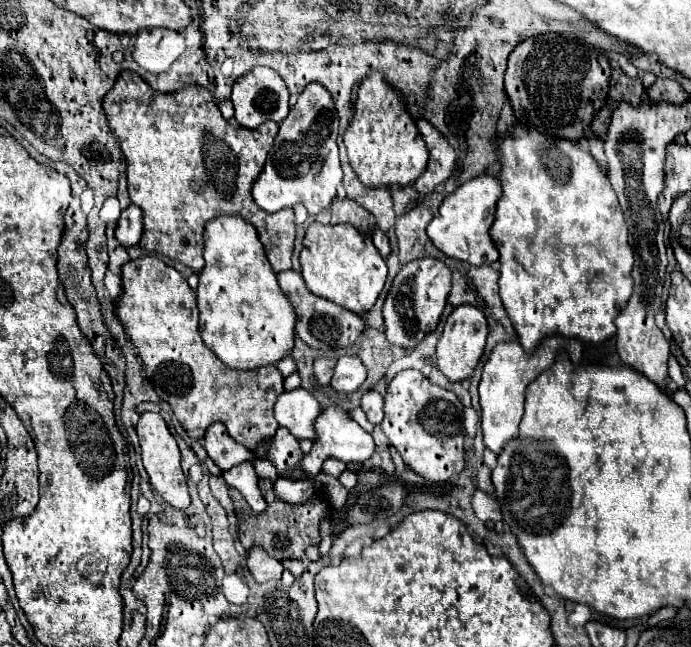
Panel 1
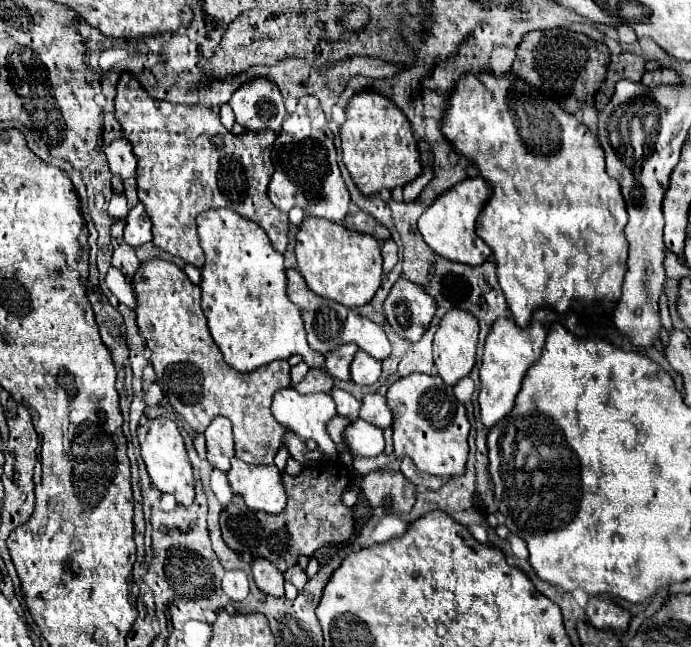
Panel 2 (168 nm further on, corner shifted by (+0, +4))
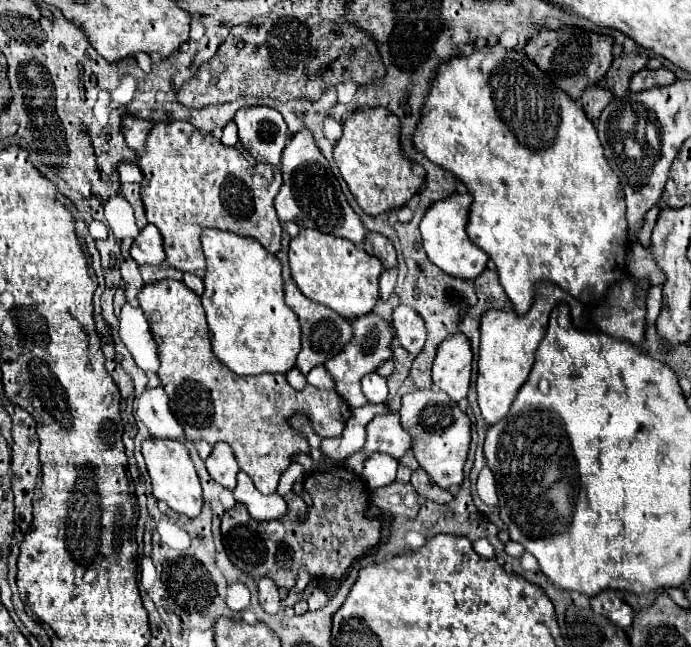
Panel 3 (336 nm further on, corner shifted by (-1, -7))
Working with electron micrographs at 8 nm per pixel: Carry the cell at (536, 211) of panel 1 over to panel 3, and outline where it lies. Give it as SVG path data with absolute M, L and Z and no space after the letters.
M496 43L486 49L476 49L468 57L454 57L448 63L442 63L438 69L434 87L424 101L422 119L420 119L420 125L414 135L414 145L432 163L454 173L466 185L468 193L474 197L466 233L468 233L470 241L476 243L480 249L484 249L490 255L490 259L494 261L496 271L500 275L500 285L504 287L504 291L506 291L508 299L512 301L514 311L518 315L528 313L528 309L532 307L534 297L536 297L536 287L544 281L556 283L562 289L568 287L568 293L572 293L574 297L580 293L580 289L590 289L594 293L594 297L600 299L608 293L608 287L612 287L626 275L626 251L628 251L630 241L628 241L628 227L626 227L626 203L624 203L624 191L620 191L620 181L618 181L616 173L608 167L600 139L596 135L596 129L594 129L592 121L586 117L582 105L578 101L572 101L558 87L554 87L554 83L524 55L524 51L520 51L520 53L508 51Z

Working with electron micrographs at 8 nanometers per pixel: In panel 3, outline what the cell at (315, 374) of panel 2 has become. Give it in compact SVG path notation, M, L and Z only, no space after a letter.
M164 279L144 285L138 293L138 303L158 345L160 383L186 437L192 441L204 439L212 445L216 441L230 443L240 471L250 475L264 495L276 491L280 475L296 453L310 453L308 441L292 431L286 421L292 413L306 415L320 437L336 437L342 433L344 421L350 417L350 407L334 389L317 389L307 384L298 392L282 373L236 377L228 371L212 353L200 297L182 281Z

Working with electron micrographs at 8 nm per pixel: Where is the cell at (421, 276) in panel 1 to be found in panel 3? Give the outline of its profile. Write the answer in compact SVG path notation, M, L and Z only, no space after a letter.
M398 305L392 311L392 327L396 331L400 345L408 353L418 355L424 349L424 343L426 343L424 319L420 319L420 315L412 311L408 305Z

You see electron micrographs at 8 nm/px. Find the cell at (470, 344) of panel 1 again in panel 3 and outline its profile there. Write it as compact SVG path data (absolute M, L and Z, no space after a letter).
M466 335L446 337L434 359L432 381L448 393L452 401L460 401L468 393L472 373L472 349Z

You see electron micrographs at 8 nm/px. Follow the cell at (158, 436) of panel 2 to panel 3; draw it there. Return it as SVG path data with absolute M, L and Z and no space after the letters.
M146 439L142 441L142 455L146 459L148 475L152 479L152 491L158 501L164 501L176 513L186 517L196 517L202 507L202 487L194 469L188 449L180 441L170 439Z

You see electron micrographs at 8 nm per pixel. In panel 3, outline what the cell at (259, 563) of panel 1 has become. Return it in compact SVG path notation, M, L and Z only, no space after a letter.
M264 577L258 583L258 597L260 597L260 605L266 613L276 615L280 613L282 605L280 605L280 595L278 595L278 587L272 583L272 579Z

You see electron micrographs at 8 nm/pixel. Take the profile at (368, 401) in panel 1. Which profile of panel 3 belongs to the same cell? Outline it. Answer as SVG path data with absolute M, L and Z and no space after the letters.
M384 413L384 415L376 415L368 427L366 427L366 445L360 453L356 453L354 457L346 459L346 467L352 469L356 475L362 475L364 469L364 459L374 453L388 453L396 459L400 459L408 449L410 449L410 435L404 431L404 427L398 421L398 413Z

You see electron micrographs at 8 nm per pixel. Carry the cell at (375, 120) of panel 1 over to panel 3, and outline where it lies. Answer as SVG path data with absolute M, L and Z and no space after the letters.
M384 107L358 109L344 121L344 135L334 147L334 161L356 203L368 215L380 215L404 207L424 185L424 167L402 153L400 119Z

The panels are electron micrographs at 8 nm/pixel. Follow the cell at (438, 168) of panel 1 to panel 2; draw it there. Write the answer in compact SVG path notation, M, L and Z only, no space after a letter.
M425 168L419 178L415 178L411 184L407 184L407 186L403 188L403 200L405 200L405 202L413 202L413 200L419 196L419 192L431 182L431 178L433 178L433 172L431 172L429 168Z

